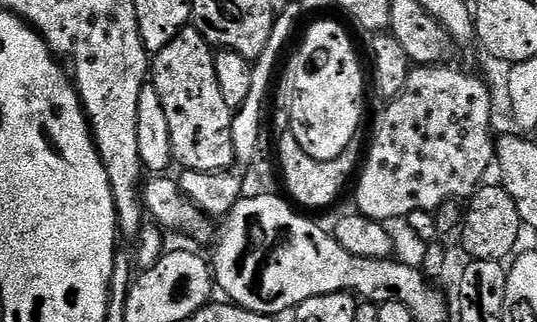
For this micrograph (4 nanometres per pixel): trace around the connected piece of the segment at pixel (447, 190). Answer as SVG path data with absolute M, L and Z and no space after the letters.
M432 66L412 67L409 78L405 84L405 90L397 99L390 101L386 105L387 109L379 116L379 121L375 124L375 133L371 136L371 149L365 152L365 159L361 164L361 171L357 176L355 188L355 204L358 215L369 218L370 220L378 220L380 222L388 222L387 220L395 220L398 216L407 218L413 211L427 211L434 213L437 208L441 207L446 200L463 200L475 195L484 183L487 171L492 171L493 165L496 163L495 145L497 143L496 133L491 133L491 122L493 123L493 113L491 108L491 89L487 80L482 75L470 76L467 72L462 72L459 68L447 68L449 66Z

